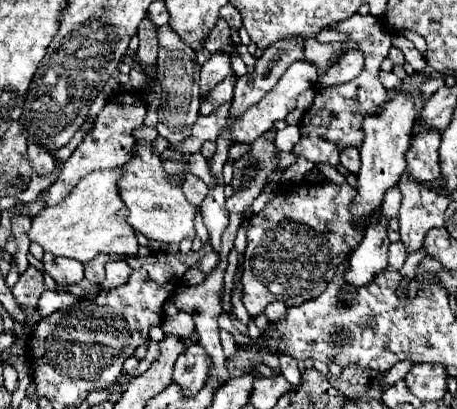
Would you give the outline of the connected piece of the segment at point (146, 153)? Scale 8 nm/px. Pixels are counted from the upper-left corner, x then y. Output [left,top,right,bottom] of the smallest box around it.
[119,141,197,245]

